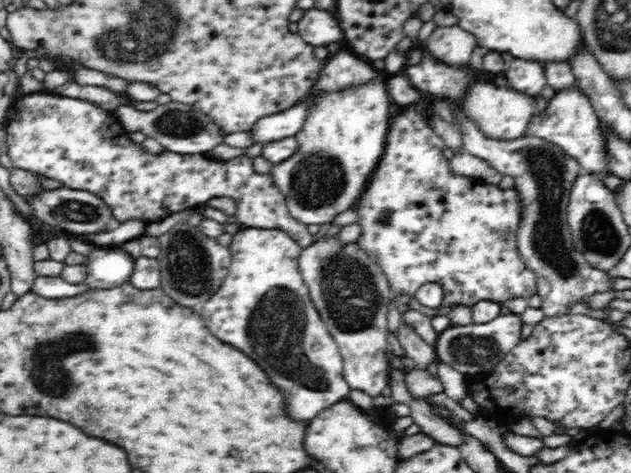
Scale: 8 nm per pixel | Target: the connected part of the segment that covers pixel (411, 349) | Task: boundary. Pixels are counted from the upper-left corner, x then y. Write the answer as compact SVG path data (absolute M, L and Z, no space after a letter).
M402 321L400 323L401 325L395 334L405 350L404 356L409 356L415 362L414 368L417 370L428 370L429 364L437 361L435 349L424 342L414 328L407 326Z

